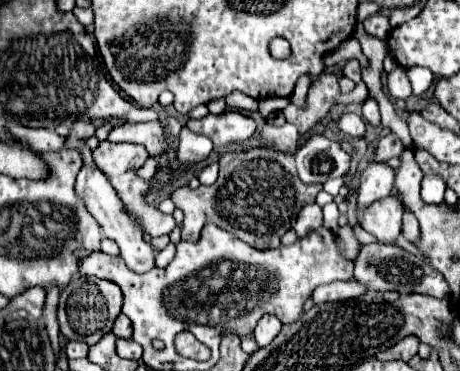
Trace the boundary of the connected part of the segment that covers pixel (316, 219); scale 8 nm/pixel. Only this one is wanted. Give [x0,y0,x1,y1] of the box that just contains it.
[294,204,322,238]

